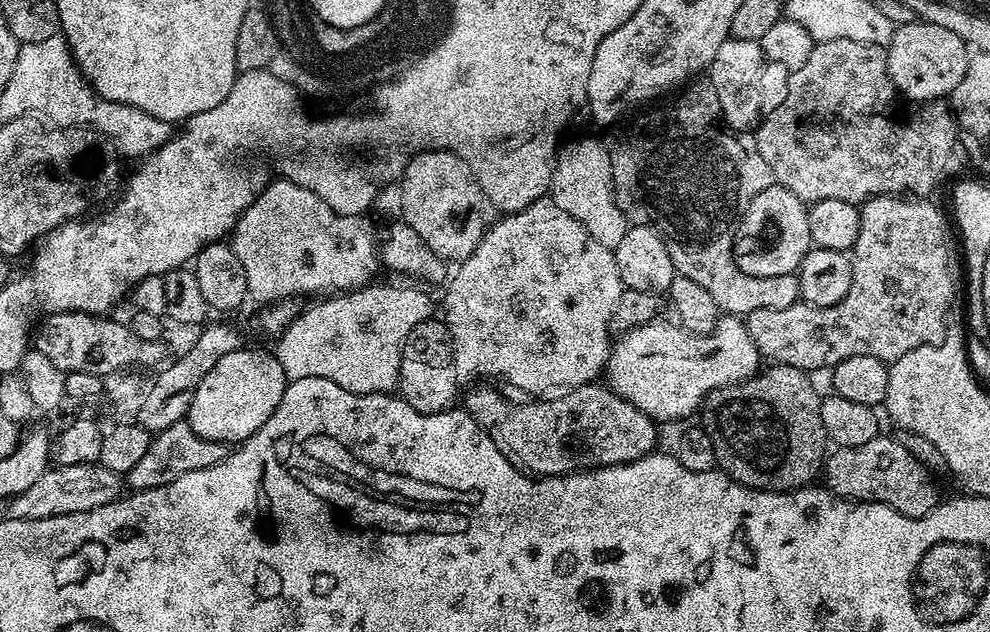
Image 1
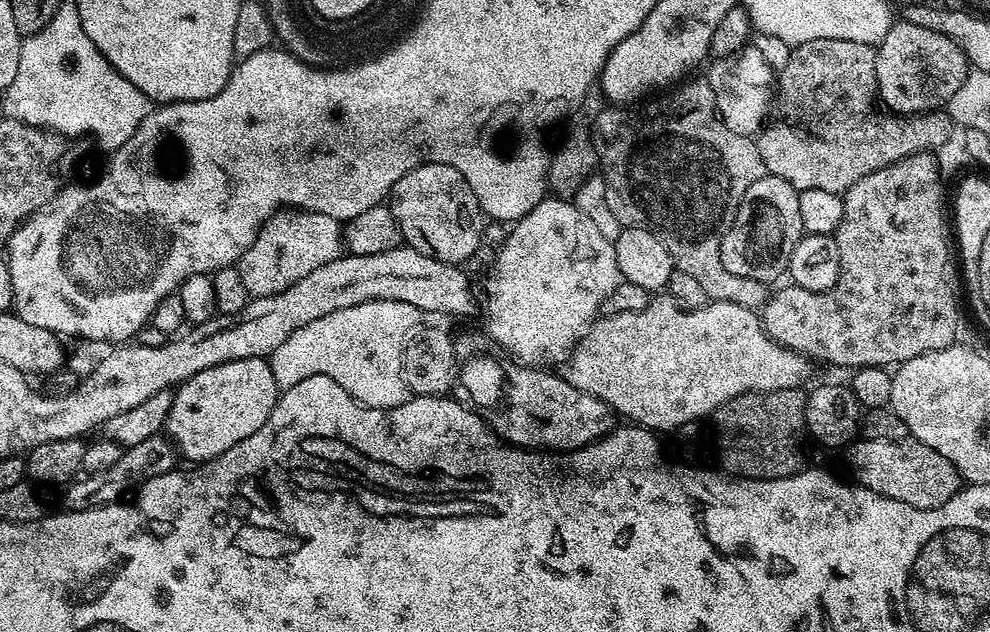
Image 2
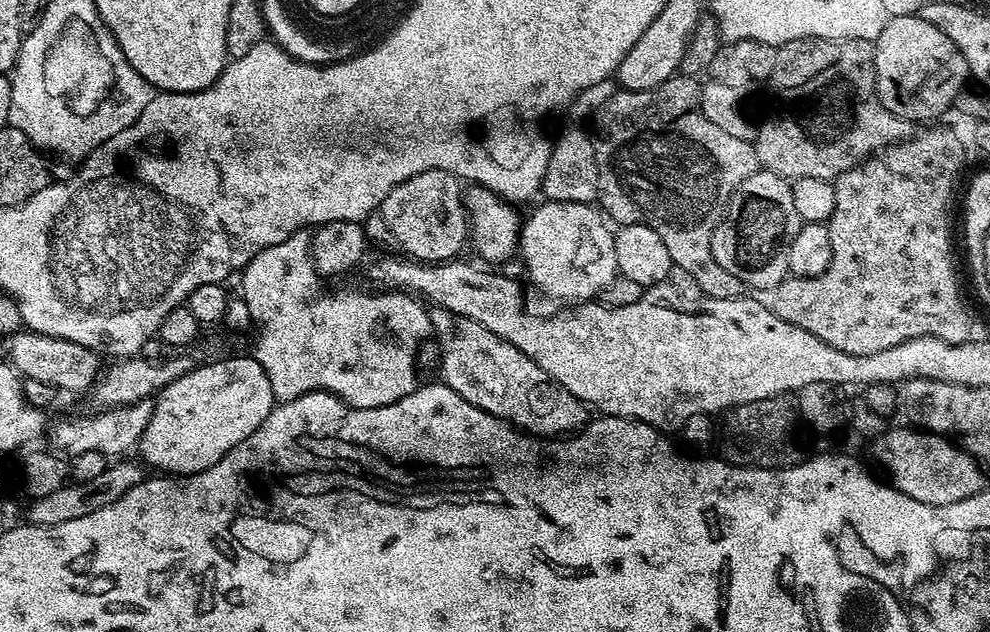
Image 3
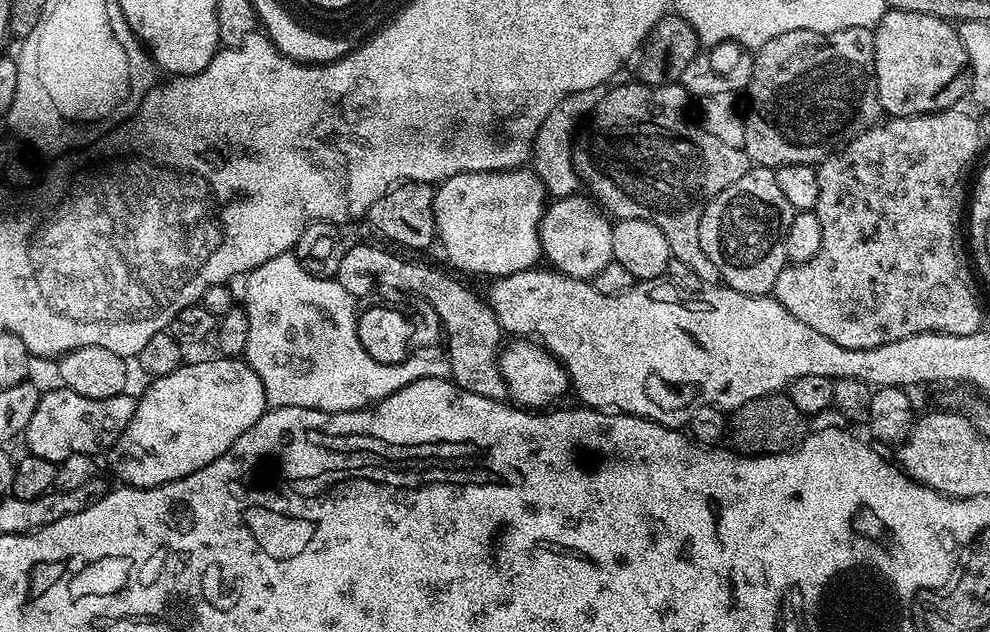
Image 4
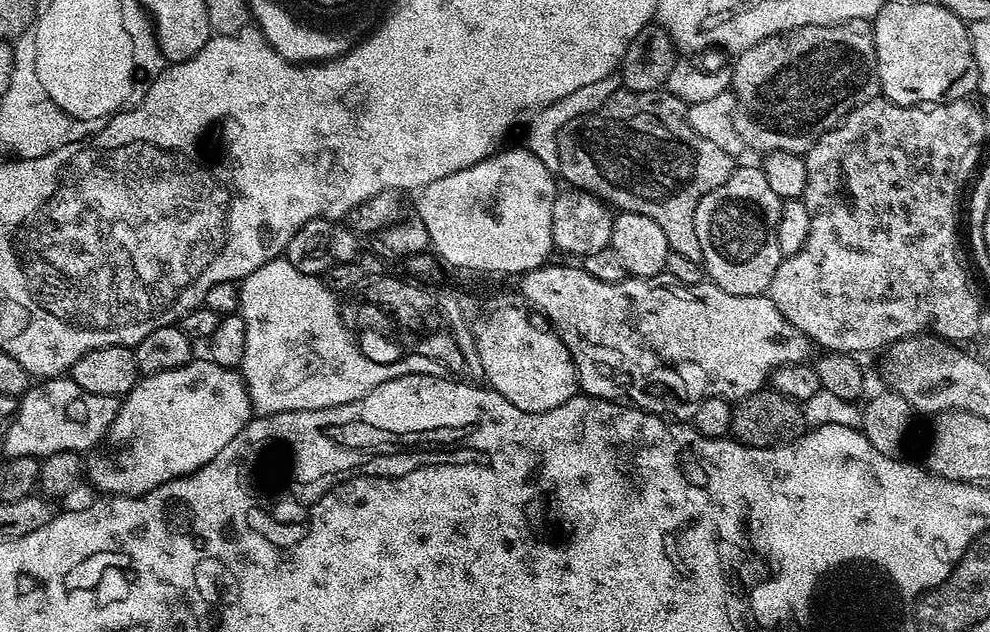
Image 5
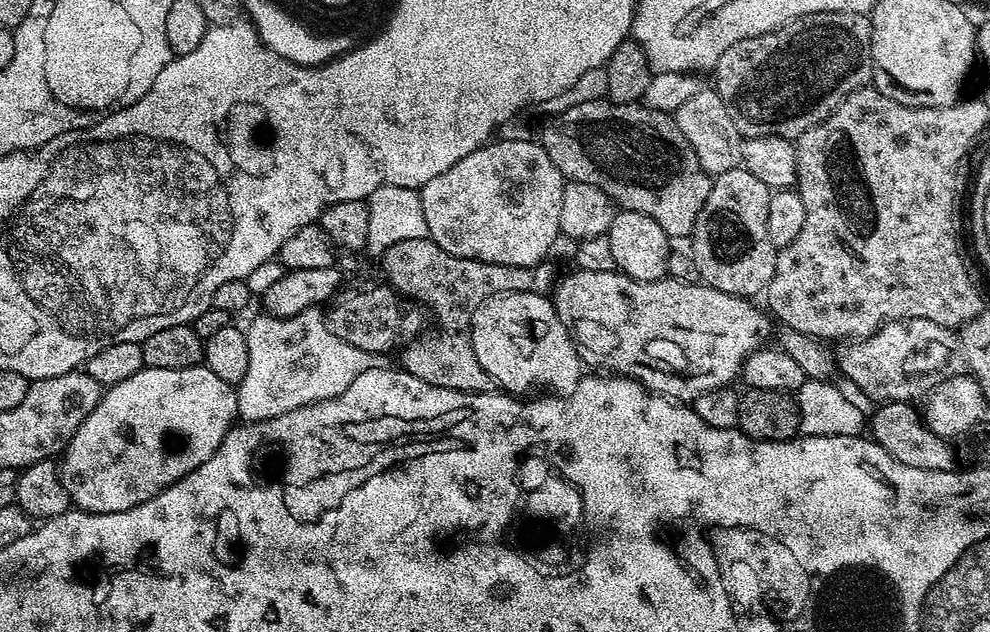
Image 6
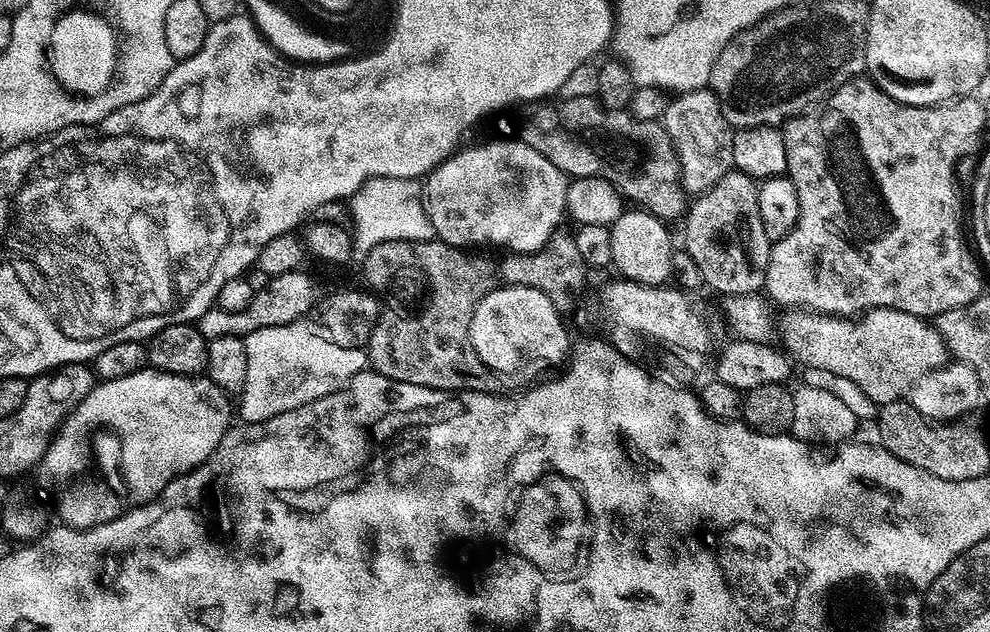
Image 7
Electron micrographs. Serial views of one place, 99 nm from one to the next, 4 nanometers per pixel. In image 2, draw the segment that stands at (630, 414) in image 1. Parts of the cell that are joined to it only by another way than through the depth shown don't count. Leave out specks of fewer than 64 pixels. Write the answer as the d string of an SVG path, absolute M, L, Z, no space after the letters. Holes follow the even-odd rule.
M480 330L457 339L455 355L460 361L454 380L464 391L463 399L484 417L501 440L521 450L575 450L612 431L610 405L593 402L585 392L577 392L563 375L555 376L555 371L513 362L493 348L492 341Z

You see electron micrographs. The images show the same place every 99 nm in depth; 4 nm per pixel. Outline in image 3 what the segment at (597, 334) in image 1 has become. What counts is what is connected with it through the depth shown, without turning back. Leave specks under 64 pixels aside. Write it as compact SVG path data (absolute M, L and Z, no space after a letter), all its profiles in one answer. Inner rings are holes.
M557 200L540 202L523 221L518 256L524 259L529 278L556 300L591 301L618 276L613 229L592 204Z

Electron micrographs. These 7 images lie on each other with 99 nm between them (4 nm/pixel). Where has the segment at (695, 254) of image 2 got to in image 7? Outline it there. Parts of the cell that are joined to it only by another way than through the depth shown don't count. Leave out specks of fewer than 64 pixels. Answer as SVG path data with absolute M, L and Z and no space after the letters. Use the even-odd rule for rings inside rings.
M569 96L561 99L561 104L552 104L551 99L545 98L539 102L532 102L523 109L524 121L520 124L520 132L518 132L518 139L526 142L526 146L534 146L534 150L538 150L538 154L542 154L546 158L550 158L550 162L554 162L554 166L558 166L558 170L562 170L565 176L575 178L578 176L601 176L606 178L615 188L620 191L620 195L624 197L625 201L634 203L633 205L639 206L645 212L652 212L656 217L665 222L673 222L672 220L679 221L686 212L686 193L683 185L680 182L680 163L676 157L674 146L670 142L670 134L664 129L663 123L659 119L652 121L639 121L632 118L627 110L623 112L612 112L608 108L601 106L600 101L595 96Z

